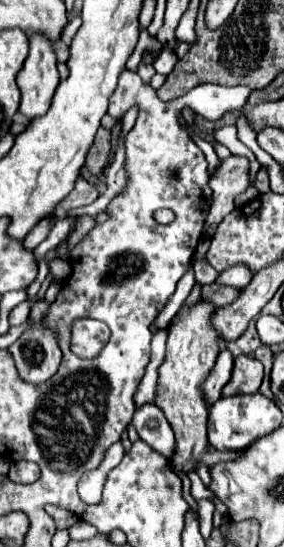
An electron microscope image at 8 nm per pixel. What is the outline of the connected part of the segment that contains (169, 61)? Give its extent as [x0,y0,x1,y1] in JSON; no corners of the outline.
[154,49,178,75]

